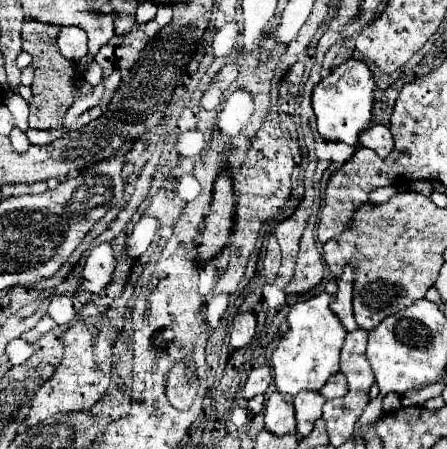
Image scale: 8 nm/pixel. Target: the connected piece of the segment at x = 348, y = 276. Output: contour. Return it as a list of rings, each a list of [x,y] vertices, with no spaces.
[[[346,267],[336,283],[338,283],[338,293],[330,305],[332,313],[340,319],[340,323],[344,325],[346,331],[356,331],[360,327],[352,315],[352,283],[354,283],[352,267]]]

